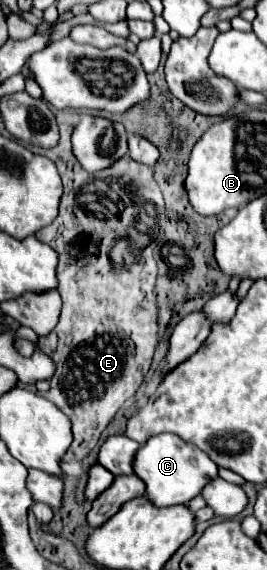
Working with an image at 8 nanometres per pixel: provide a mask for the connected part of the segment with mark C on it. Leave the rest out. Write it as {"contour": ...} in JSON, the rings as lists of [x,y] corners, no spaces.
{"contour":[[[161,433],[139,447],[137,459],[133,459],[135,475],[145,481],[145,497],[157,507],[171,507],[191,501],[201,493],[201,489],[217,477],[217,465],[191,443],[185,443],[173,433]]]}

